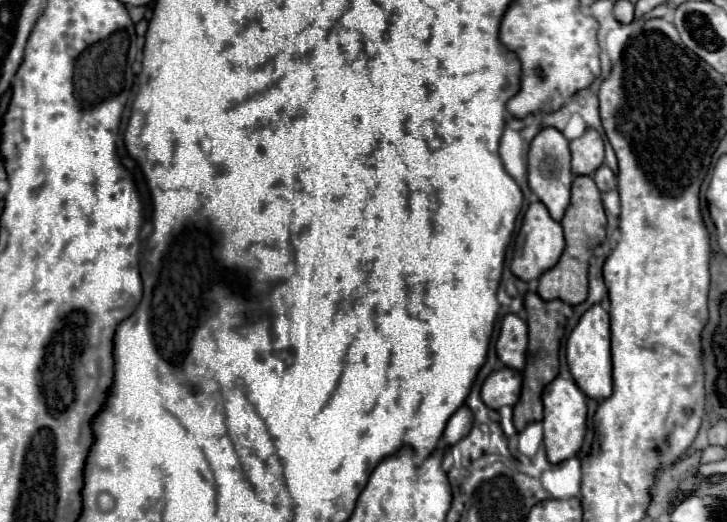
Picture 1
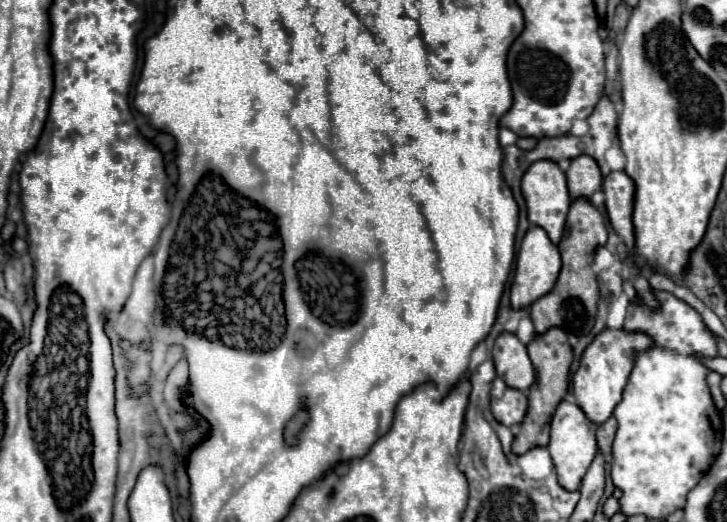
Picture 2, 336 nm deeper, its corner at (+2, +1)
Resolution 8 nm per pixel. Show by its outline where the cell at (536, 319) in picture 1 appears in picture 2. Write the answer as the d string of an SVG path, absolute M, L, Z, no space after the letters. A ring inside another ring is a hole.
M551 328L545 334L539 334L533 338L533 342L527 346L529 358L535 368L535 384L529 390L529 410L527 416L521 424L521 432L513 442L513 454L525 454L531 448L537 446L547 446L549 444L549 426L551 418L555 414L557 404L565 398L567 388L569 388L569 368L573 362L573 352L567 340L567 334L563 330Z

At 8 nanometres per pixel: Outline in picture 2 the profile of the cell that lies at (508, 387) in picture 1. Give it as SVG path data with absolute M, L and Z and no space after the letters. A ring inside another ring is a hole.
M507 388L501 400L491 402L491 412L493 412L495 420L505 426L521 424L525 412L527 412L527 394L521 390Z

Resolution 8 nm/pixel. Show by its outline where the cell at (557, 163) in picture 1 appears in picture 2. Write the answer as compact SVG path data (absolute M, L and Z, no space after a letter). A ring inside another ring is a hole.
M539 160L525 172L525 176L521 180L521 192L523 192L523 198L527 202L529 222L543 228L553 244L559 244L563 228L565 228L565 218L567 218L567 212L571 206L565 174L559 170L559 166L555 162Z

